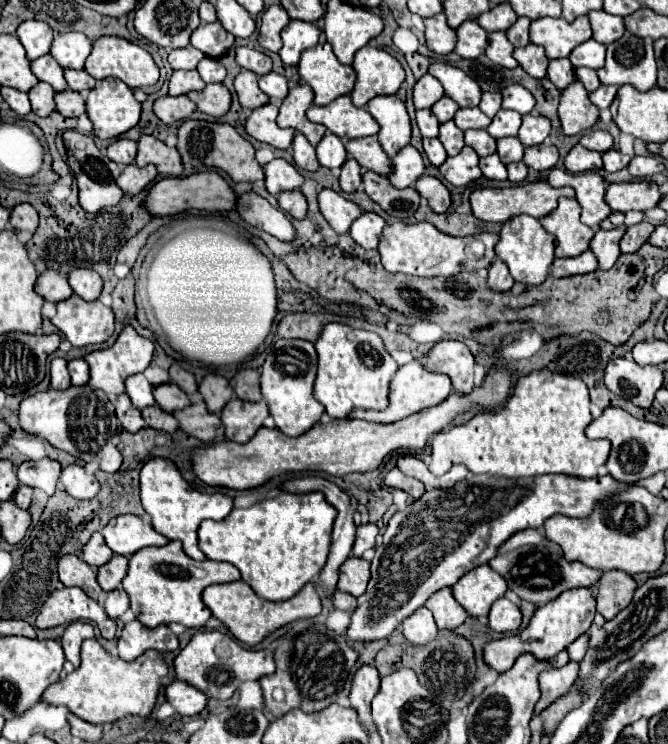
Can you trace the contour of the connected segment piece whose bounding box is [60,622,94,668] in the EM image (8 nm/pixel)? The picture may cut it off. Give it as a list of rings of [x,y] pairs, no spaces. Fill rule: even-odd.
[[[72,622],[60,640],[66,660],[72,662],[74,668],[80,666],[80,646],[88,638],[94,638],[94,626],[88,622]]]

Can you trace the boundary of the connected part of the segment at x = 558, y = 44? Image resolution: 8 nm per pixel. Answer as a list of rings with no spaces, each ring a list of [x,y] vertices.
[[[578,16],[574,22],[566,22],[564,18],[538,18],[530,24],[530,42],[544,46],[546,56],[552,58],[566,58],[574,46],[582,44],[584,40],[592,38],[592,28],[588,22],[588,16]]]

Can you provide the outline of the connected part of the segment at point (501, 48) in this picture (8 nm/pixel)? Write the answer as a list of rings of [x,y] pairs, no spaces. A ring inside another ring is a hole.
[[[492,32],[488,36],[488,48],[486,48],[486,56],[494,62],[500,64],[504,68],[516,68],[518,62],[512,56],[514,46],[508,42],[504,32]]]

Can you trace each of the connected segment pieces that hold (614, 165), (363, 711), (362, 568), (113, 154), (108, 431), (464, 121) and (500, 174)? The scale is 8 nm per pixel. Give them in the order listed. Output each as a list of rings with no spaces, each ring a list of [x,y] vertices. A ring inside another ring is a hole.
[[[610,148],[608,152],[604,152],[604,154],[602,154],[602,160],[604,160],[604,170],[606,170],[606,172],[618,172],[618,170],[622,170],[622,168],[626,168],[626,166],[628,166],[630,158],[632,158],[632,156],[622,154],[620,150]]]
[[[364,664],[356,670],[352,688],[350,688],[350,702],[352,702],[352,708],[358,712],[364,728],[368,728],[372,724],[370,702],[372,702],[372,696],[376,696],[378,686],[380,686],[380,674],[378,674],[376,666]]]
[[[350,556],[338,572],[338,584],[336,588],[340,592],[348,592],[352,596],[362,596],[366,592],[366,584],[370,580],[370,562],[362,558]]]
[[[128,138],[114,140],[108,146],[108,158],[118,164],[132,164],[136,158],[136,142],[128,140]]]
[[[70,386],[68,390],[46,390],[32,394],[20,402],[20,426],[24,432],[48,440],[84,462],[98,462],[100,470],[116,472],[122,464],[118,452],[118,418],[114,406],[102,390],[90,386]]]
[[[460,108],[454,114],[454,124],[460,130],[470,130],[470,128],[486,128],[490,124],[490,118],[480,110],[480,108]]]
[[[490,154],[490,156],[480,158],[480,170],[490,180],[506,180],[506,176],[508,176],[506,166],[500,162],[498,154]]]

